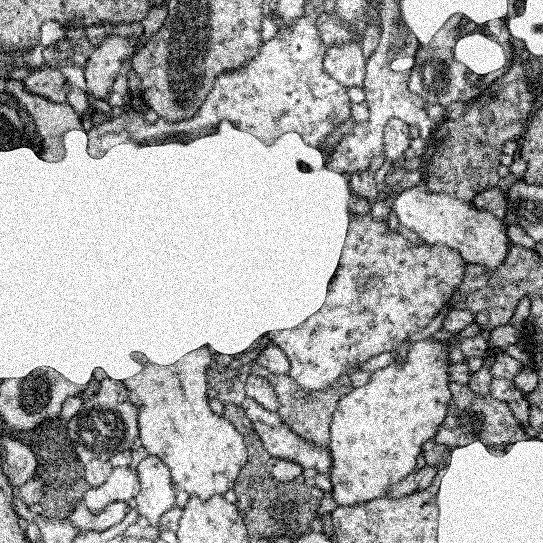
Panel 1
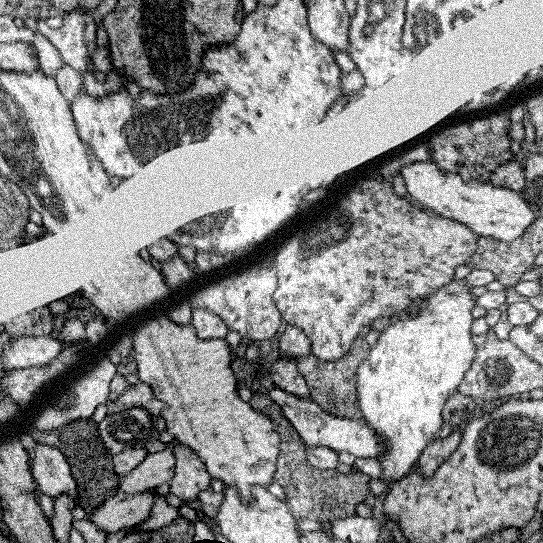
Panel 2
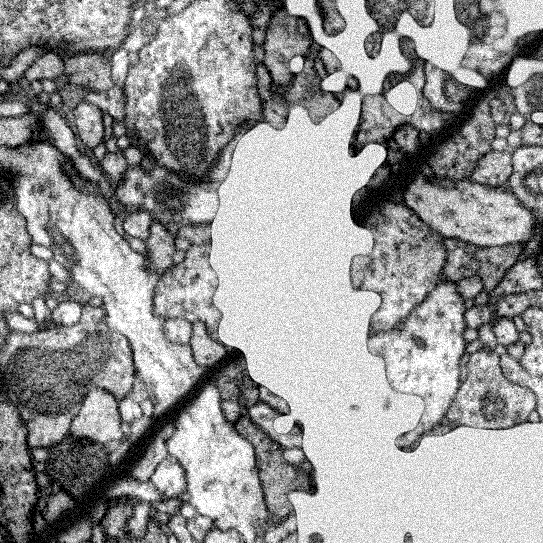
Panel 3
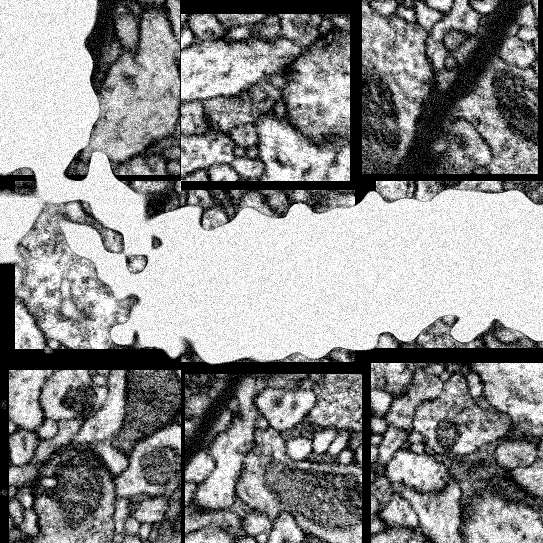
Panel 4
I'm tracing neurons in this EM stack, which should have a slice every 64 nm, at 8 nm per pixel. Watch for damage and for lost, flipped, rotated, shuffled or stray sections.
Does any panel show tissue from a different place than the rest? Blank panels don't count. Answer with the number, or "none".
none

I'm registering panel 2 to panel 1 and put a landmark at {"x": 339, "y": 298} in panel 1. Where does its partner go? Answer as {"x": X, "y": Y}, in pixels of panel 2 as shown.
{"x": 344, "y": 260}

